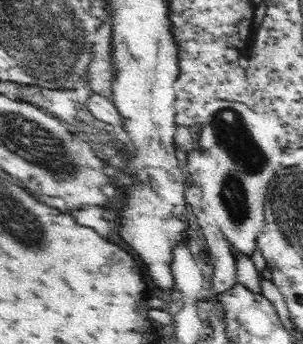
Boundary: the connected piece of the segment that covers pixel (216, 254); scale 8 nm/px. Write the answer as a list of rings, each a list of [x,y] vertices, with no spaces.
[[[222,236],[218,237],[218,241],[209,242],[207,247],[210,262],[214,266],[211,288],[215,296],[218,296],[220,293],[232,289],[238,282],[236,258],[231,251],[230,243]]]

